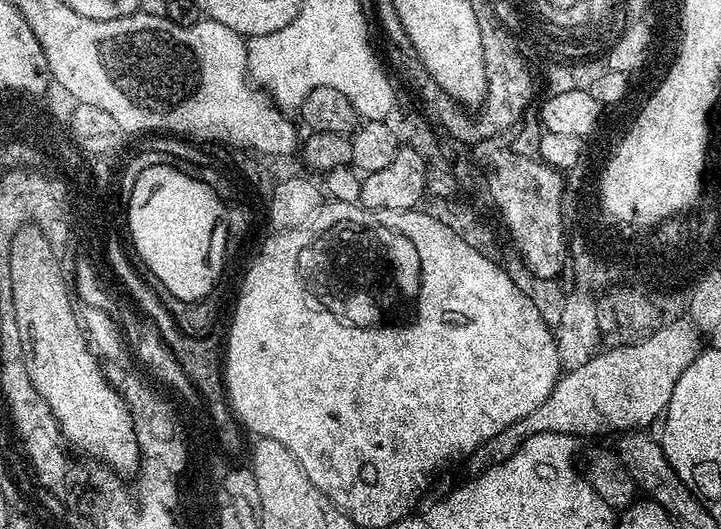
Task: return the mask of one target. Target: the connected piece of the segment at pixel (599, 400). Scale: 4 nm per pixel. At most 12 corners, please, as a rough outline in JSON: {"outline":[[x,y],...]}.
{"outline":[[668,328],[555,386],[466,461],[504,464],[536,433],[638,430],[667,411],[702,350]]}

